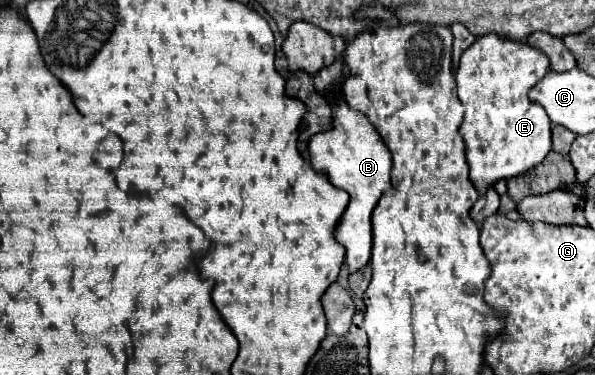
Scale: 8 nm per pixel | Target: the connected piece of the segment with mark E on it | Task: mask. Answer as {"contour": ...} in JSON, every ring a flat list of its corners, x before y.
{"contour":[[497,35,479,37,463,55,457,69,457,93,465,105,465,117,461,123,461,137,465,141,465,155,471,167,471,181,479,195,485,195,499,179,511,179,537,167,551,151,551,121,545,109,527,97,527,91,545,77,549,71,549,59,543,51,529,47,527,43,501,39]]}

